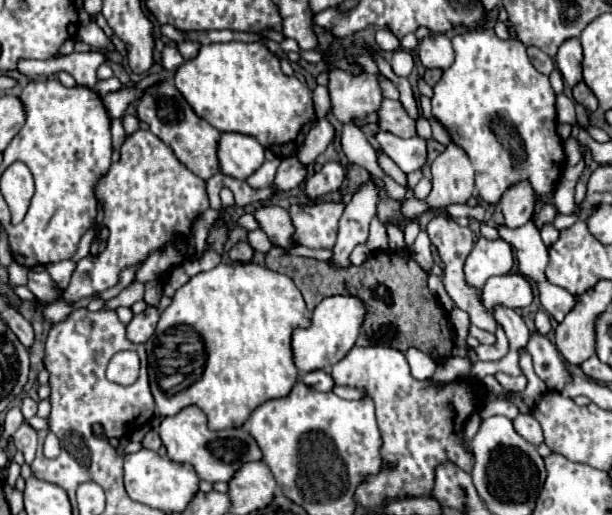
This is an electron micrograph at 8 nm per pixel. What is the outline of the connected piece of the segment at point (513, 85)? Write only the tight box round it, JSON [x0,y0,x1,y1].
[433,28,565,204]

